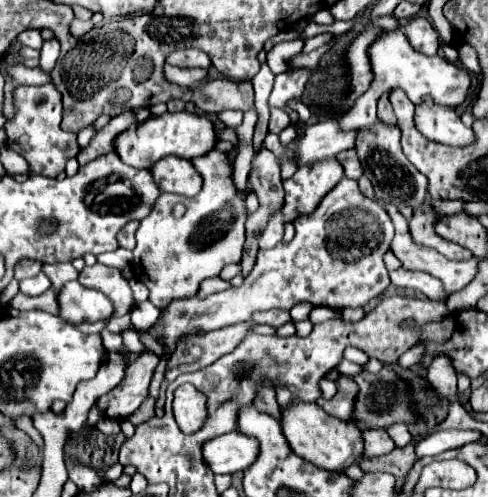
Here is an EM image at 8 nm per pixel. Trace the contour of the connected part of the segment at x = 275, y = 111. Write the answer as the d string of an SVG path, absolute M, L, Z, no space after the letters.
M270 108L269 133L280 134L289 124L290 118L286 112L280 108Z

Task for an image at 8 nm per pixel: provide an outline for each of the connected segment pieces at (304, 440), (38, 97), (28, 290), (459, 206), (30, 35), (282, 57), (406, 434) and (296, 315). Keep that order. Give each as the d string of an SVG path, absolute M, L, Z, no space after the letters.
M292 403L292 407L282 409L282 431L296 455L308 459L320 469L344 473L344 469L362 461L364 439L356 423L336 419L316 403Z
M44 83L38 87L16 87L14 89L14 117L4 125L8 147L18 151L28 163L32 173L56 177L64 171L64 165L70 157L76 157L80 147L76 143L74 133L66 133L60 129L62 121L62 97L52 83Z
M40 273L34 279L22 279L20 281L20 293L24 293L24 295L32 295L32 297L42 295L46 289L50 289L50 279L44 273Z
M432 201L436 203L436 211L440 211L440 215L450 215L450 213L456 213L456 211L464 211L464 201L448 201L448 203L438 203L438 201Z
M27 29L24 33L18 35L18 41L26 47L32 47L32 49L40 50L42 43L44 42L40 30L38 29Z
M288 41L274 45L272 51L267 52L266 61L274 75L288 71L288 60L302 51L302 41Z
M396 423L396 425L388 427L388 435L394 439L394 443L398 447L404 447L404 445L408 445L412 441L412 435L410 435L410 431L408 431L408 427L404 423Z
M296 303L292 309L290 309L290 315L294 321L302 321L302 319L308 319L310 311L312 311L312 303Z

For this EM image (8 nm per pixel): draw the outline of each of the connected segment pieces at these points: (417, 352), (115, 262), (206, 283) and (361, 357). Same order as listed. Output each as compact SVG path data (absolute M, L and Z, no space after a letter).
M414 345L412 349L408 349L408 351L398 359L398 365L404 367L404 369L408 369L408 367L416 365L422 355L424 355L424 347L422 347L422 345Z
M116 249L112 253L104 253L98 257L100 263L106 263L108 267L116 267L116 269L126 269L132 263L132 251L128 249Z
M216 276L202 281L198 295L201 298L205 298L211 294L218 293L229 288L231 288L231 284L228 281L225 281L219 276Z
M347 347L344 351L343 357L344 359L359 364L361 366L366 364L370 359L370 357L366 353L354 347Z

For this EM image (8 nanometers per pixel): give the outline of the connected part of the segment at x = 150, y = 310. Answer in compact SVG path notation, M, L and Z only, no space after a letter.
M146 301L146 303L136 305L134 311L130 313L130 317L132 317L132 323L134 323L138 329L148 331L148 329L154 327L154 323L158 321L158 317L160 317L160 309L152 307L152 303Z

